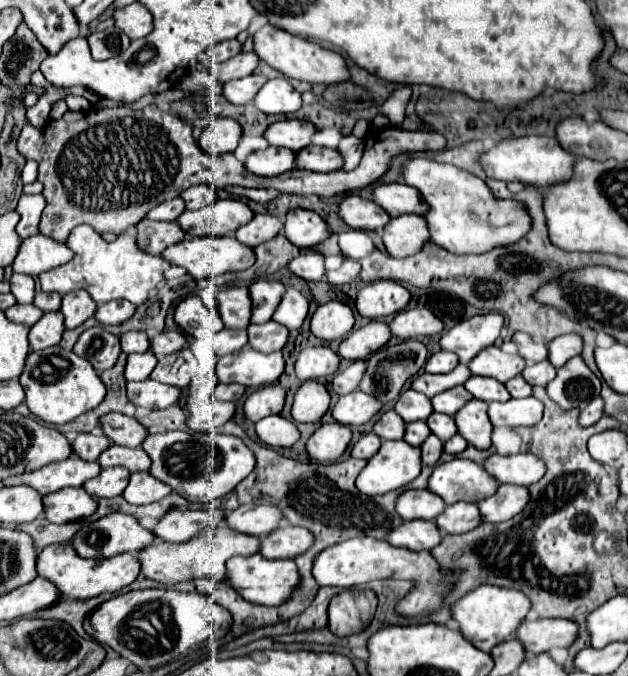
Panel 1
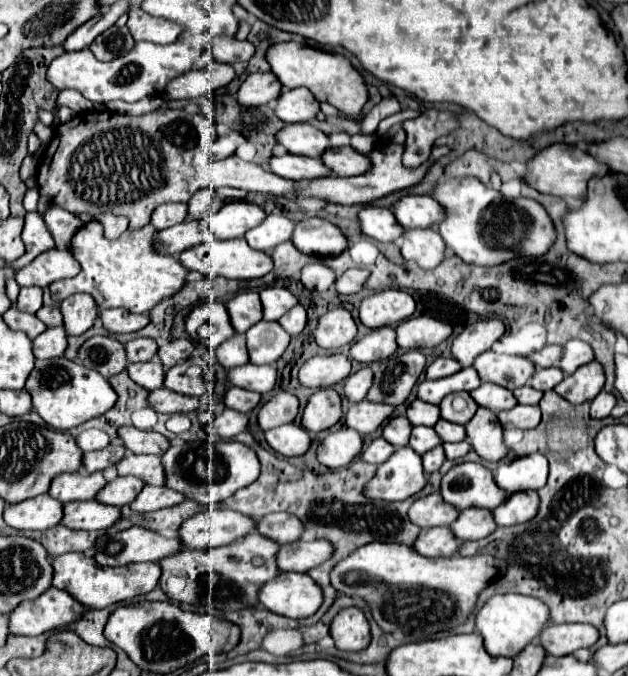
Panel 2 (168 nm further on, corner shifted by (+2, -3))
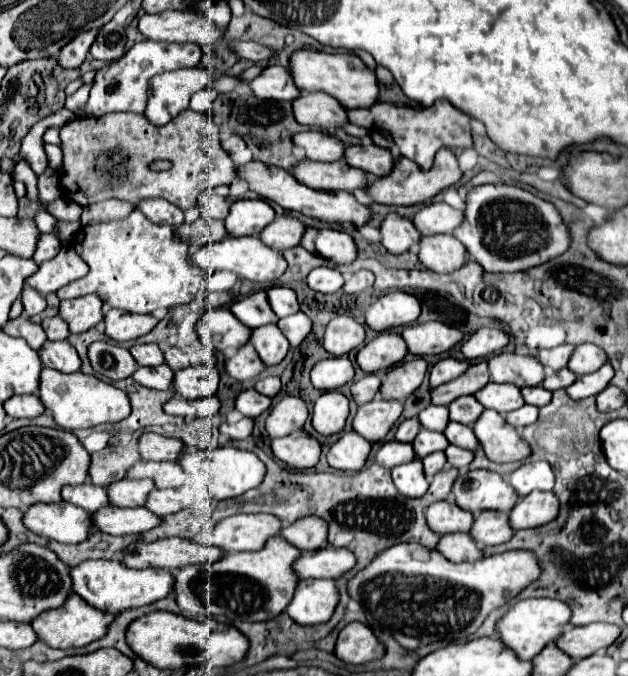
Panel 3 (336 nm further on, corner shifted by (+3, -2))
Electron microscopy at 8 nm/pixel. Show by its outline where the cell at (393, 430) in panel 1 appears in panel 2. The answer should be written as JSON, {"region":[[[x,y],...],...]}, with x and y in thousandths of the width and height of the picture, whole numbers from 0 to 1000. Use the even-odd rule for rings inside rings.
{"region":[[[629,617],[610,632],[610,646],[629,661],[645,661],[651,655],[654,635],[658,629],[651,626],[648,617]]]}

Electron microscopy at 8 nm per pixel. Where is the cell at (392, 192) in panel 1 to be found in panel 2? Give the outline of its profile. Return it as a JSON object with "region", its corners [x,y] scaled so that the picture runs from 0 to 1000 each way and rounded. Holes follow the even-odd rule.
{"region":[[[648,288],[632,297],[626,303],[626,315],[645,339],[680,339],[709,324],[709,309],[696,297],[689,297],[689,291],[667,288]]]}

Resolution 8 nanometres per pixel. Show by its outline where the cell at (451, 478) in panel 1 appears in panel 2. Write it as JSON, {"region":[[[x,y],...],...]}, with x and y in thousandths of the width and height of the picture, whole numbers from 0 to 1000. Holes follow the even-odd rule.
{"region":[[[731,685],[702,712],[702,732],[731,756],[747,750],[788,753],[811,732],[791,720],[785,700],[763,685]]]}

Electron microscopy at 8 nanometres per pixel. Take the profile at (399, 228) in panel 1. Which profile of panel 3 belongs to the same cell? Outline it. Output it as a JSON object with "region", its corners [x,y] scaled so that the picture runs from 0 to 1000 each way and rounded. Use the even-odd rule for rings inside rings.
{"region":[[[694,346],[669,355],[666,382],[672,393],[710,405],[729,399],[742,388],[742,370],[720,346]]]}

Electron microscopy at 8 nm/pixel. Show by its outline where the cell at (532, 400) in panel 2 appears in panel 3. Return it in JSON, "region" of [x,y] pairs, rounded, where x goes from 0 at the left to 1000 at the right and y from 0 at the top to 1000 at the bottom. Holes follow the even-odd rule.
{"region":[[[847,571],[847,574],[831,574],[831,586],[838,592],[838,598],[847,598],[847,601],[866,601],[876,595],[879,589],[879,580],[866,577],[863,571]]]}

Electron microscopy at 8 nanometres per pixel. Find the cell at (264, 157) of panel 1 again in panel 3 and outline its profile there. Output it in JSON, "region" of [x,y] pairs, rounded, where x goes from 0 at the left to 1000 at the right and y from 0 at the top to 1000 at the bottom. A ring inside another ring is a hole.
{"region":[[[484,237],[484,240],[471,240],[465,254],[471,266],[503,281],[564,284],[564,281],[576,281],[586,272],[586,260],[576,251],[554,246],[548,237],[529,243]]]}

